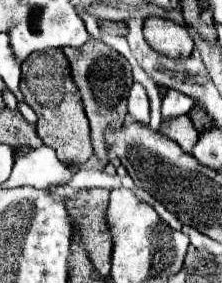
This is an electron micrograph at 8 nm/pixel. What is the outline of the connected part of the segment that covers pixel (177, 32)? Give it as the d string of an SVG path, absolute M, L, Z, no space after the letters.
M153 16L145 20L145 40L155 52L169 54L169 58L187 58L193 52L189 30L165 18Z

